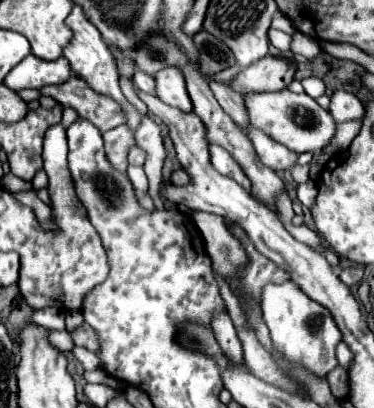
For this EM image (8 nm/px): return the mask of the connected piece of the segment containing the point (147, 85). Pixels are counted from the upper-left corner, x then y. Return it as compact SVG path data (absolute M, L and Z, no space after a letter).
M136 70L134 72L134 86L140 90L140 92L150 92L154 94L154 78L142 70Z

